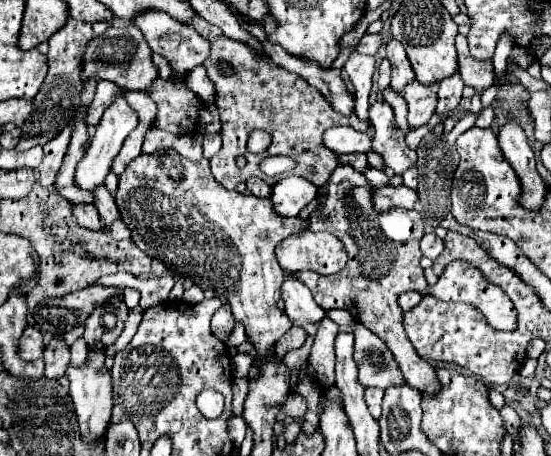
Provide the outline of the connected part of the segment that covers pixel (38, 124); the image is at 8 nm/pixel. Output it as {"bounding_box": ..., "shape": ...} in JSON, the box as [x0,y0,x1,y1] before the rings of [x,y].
{"bounding_box":[17,17,93,151],"shape":[[[69,17],[63,29],[59,29],[51,39],[49,39],[49,73],[33,99],[33,111],[29,119],[21,125],[21,139],[17,143],[17,151],[27,151],[35,145],[45,145],[49,143],[65,125],[69,125],[79,109],[79,95],[83,89],[81,81],[81,59],[85,53],[85,47],[89,45],[89,39],[93,37],[91,23],[81,23]]]}

